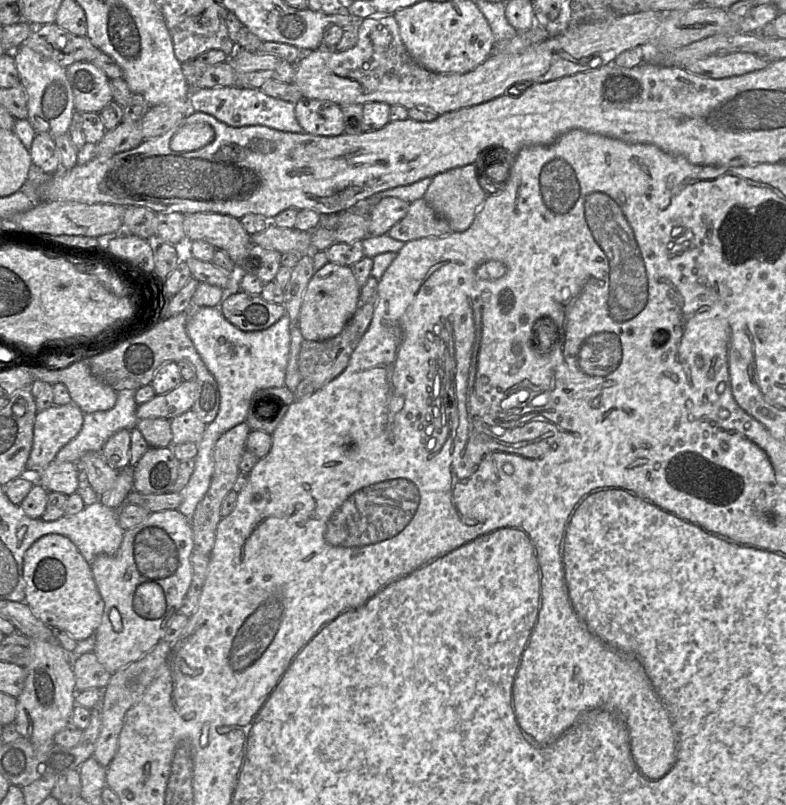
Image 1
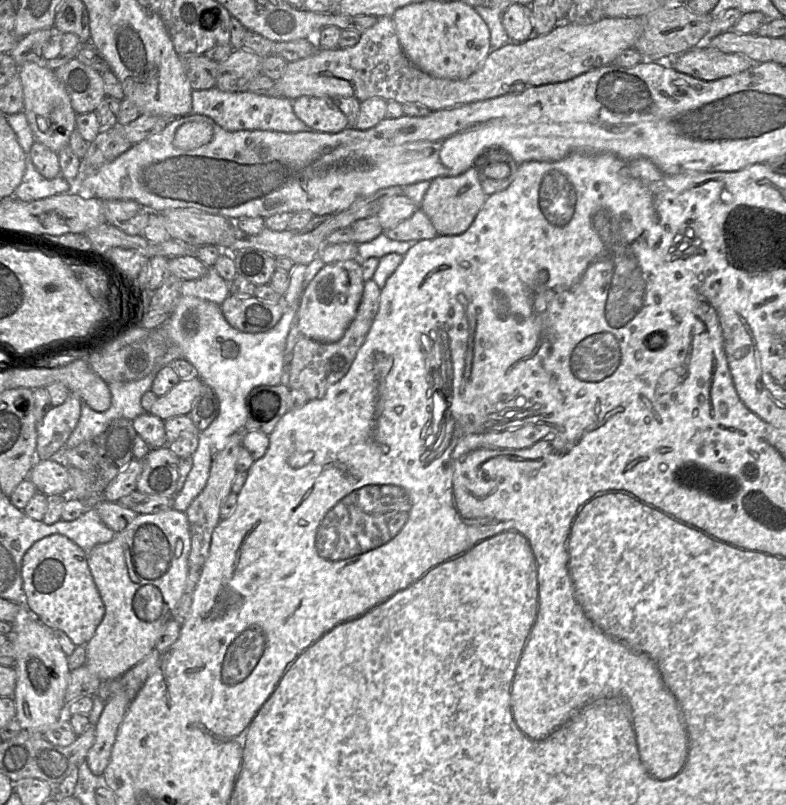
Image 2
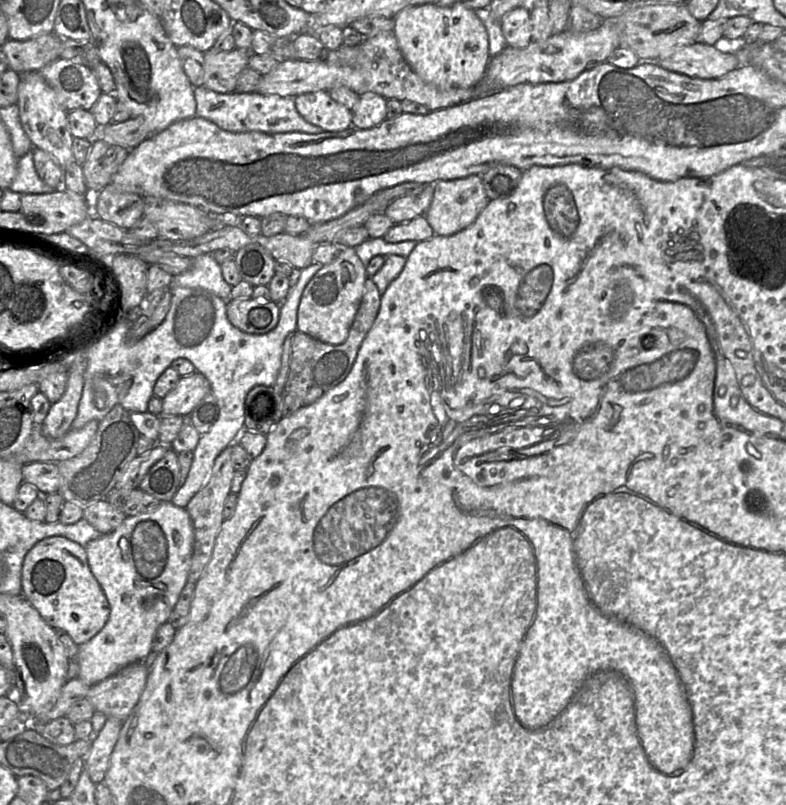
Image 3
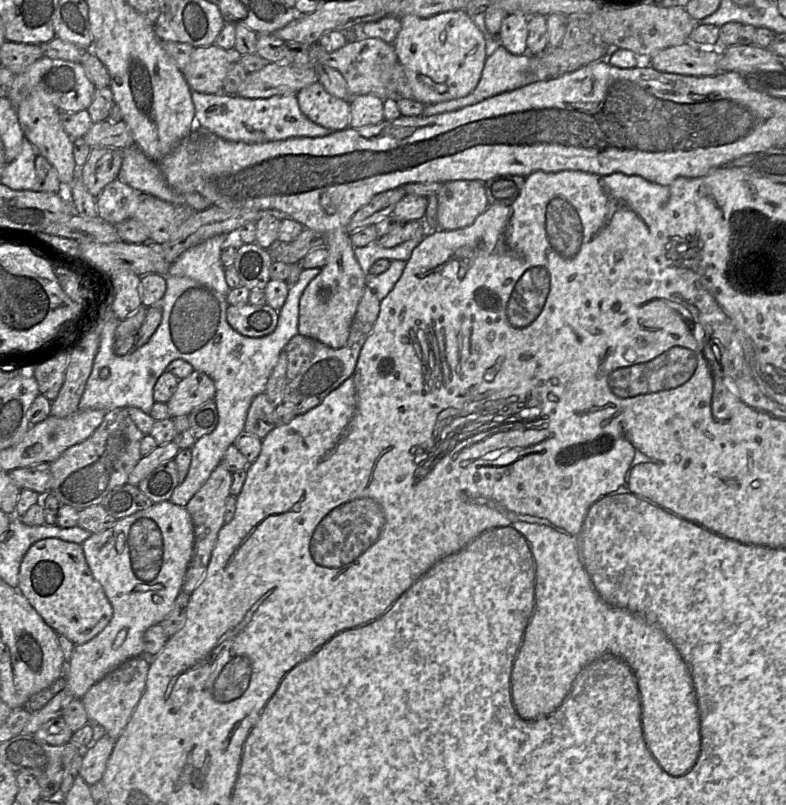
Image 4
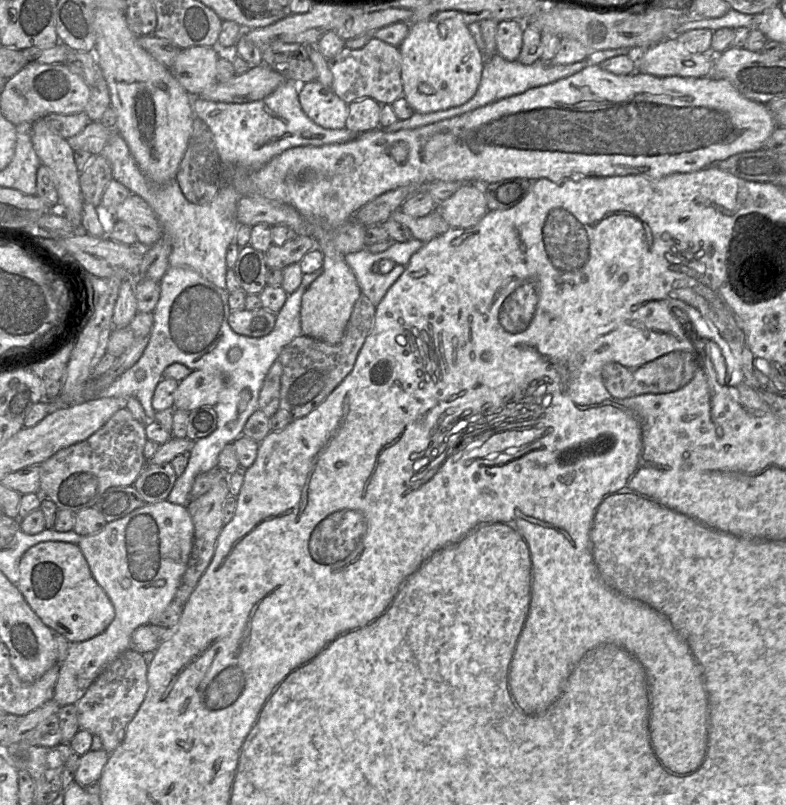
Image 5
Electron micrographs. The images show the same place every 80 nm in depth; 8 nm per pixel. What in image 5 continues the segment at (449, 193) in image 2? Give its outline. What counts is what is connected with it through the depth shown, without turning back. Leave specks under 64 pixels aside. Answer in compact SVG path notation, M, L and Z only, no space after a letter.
M465 183L440 203L440 214L451 228L470 228L485 216L488 206L481 185L488 184Z

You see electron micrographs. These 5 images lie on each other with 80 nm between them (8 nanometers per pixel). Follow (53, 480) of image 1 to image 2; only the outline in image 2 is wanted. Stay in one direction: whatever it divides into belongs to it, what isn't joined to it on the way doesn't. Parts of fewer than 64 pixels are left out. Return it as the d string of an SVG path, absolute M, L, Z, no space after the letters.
M54 460L36 461L28 478L35 485L37 491L46 496L70 495L68 468Z

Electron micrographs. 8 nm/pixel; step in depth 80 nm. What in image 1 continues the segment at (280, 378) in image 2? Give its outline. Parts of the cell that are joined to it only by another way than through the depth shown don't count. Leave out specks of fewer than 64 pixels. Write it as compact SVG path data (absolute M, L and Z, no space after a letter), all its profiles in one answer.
M192 307L186 325L188 336L204 364L214 376L220 394L220 407L215 419L206 426L194 457L195 467L185 488L179 492L183 502L178 510L191 522L199 502L207 493L214 473L213 450L219 437L245 422L251 397L265 388L285 386L290 350L290 319L283 315L264 330L243 331L231 324L218 307Z

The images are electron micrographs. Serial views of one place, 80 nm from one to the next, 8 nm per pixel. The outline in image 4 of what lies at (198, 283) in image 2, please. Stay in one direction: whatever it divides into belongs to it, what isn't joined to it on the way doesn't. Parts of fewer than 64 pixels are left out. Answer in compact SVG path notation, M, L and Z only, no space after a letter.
M227 234L205 240L183 252L170 266L168 276L188 277L207 285L223 295L230 292L221 261Z

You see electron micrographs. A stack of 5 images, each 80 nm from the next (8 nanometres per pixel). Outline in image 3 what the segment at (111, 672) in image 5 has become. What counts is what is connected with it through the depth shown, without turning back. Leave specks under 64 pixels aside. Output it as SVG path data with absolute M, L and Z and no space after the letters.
M135 662L92 685L86 698L96 711L102 712L107 718L125 721L140 699L148 674L147 663Z

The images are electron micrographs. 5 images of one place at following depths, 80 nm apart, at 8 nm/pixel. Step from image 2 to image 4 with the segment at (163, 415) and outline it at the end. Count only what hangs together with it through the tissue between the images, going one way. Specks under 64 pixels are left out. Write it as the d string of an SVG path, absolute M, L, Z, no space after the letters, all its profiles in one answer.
M194 370L181 379L166 403L170 417L188 415L196 407L213 400L216 389L213 380L204 372Z

